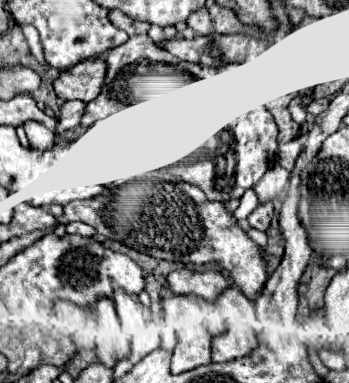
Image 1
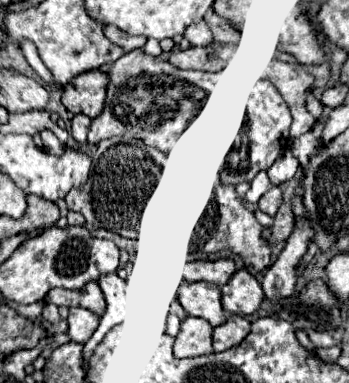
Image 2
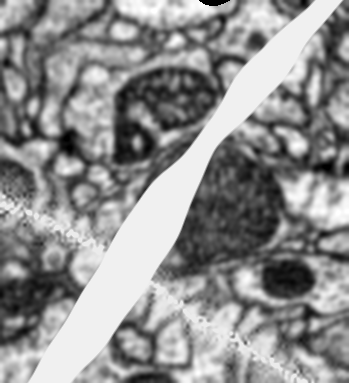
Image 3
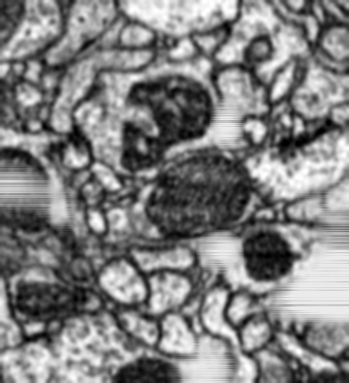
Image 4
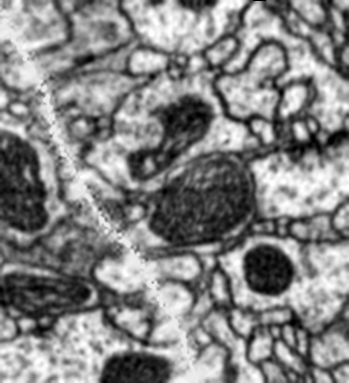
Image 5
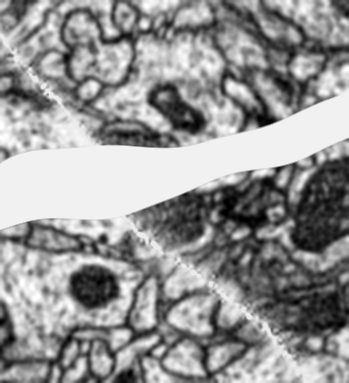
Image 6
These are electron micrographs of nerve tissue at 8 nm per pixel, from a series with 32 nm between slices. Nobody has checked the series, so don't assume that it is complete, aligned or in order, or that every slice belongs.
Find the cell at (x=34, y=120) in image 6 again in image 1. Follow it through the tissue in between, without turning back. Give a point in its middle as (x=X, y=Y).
(x=31, y=173)

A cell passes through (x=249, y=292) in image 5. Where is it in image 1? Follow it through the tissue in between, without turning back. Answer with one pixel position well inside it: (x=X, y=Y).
(x=73, y=267)

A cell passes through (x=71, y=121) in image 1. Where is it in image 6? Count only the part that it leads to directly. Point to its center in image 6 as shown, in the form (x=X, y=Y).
(x=88, y=92)

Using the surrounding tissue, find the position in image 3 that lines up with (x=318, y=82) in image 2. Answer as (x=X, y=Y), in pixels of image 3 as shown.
(x=34, y=66)

